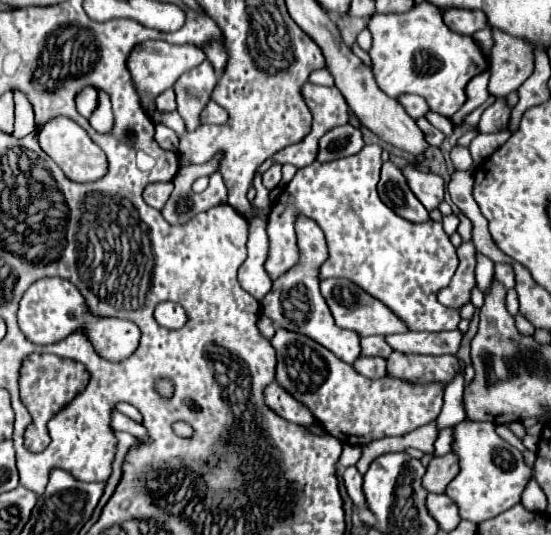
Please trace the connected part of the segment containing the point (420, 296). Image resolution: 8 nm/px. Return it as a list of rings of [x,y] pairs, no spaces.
[[[372,144],[364,146],[358,154],[318,164],[312,162],[306,168],[300,168],[296,176],[292,178],[290,186],[286,186],[272,206],[272,212],[268,216],[268,236],[270,236],[270,254],[266,260],[266,272],[272,280],[276,280],[280,274],[284,274],[290,266],[298,262],[298,248],[296,248],[296,234],[294,234],[294,218],[296,214],[310,216],[320,224],[320,228],[326,234],[328,242],[328,260],[322,264],[320,278],[348,278],[354,284],[358,284],[364,292],[370,296],[382,300],[406,326],[408,330],[428,330],[428,332],[440,332],[440,330],[454,330],[460,322],[460,312],[454,308],[446,308],[436,300],[436,292],[450,284],[456,268],[458,268],[458,256],[456,248],[452,246],[450,238],[442,230],[440,222],[428,220],[424,224],[412,224],[400,216],[396,216],[378,196],[376,184],[380,180],[380,160],[382,148]]]

